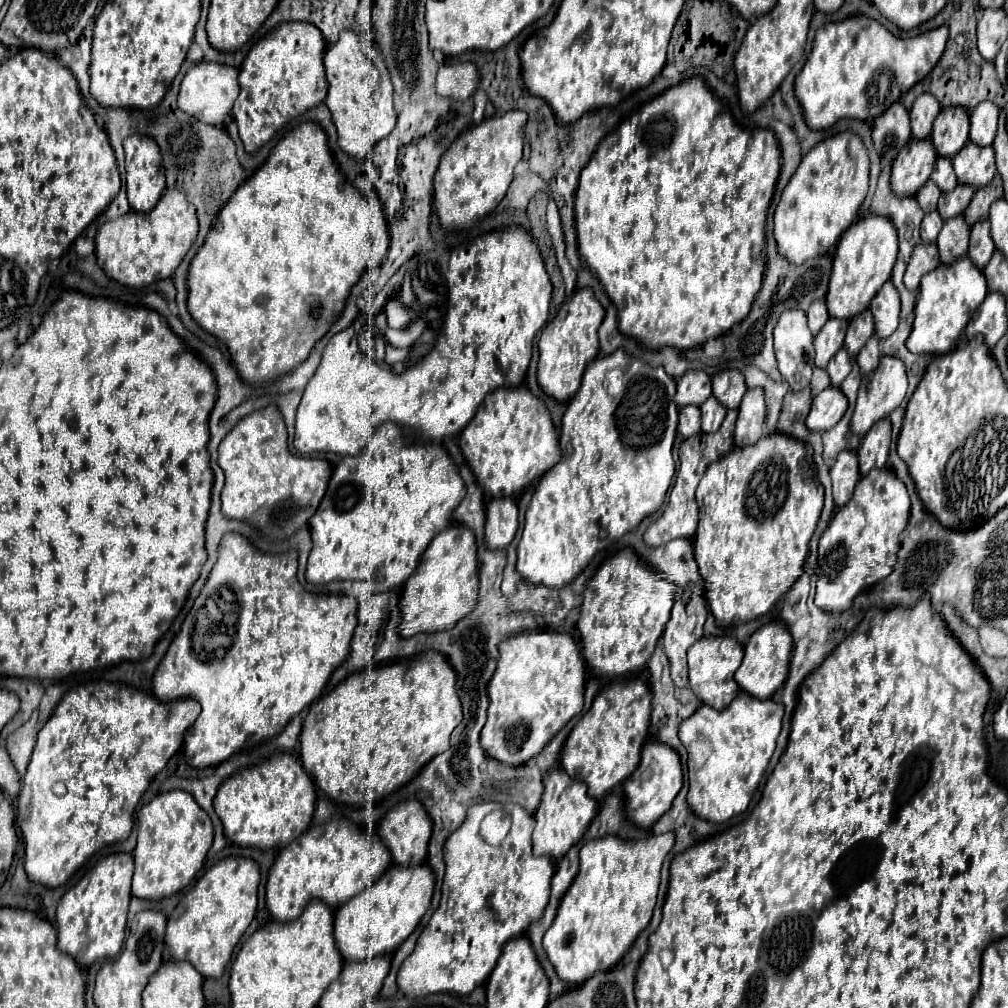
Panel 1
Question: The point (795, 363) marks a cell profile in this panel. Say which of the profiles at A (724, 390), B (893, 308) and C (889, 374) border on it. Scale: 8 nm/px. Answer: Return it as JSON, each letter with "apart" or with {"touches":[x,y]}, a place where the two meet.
{"A":"apart","B":"apart","C":"apart"}

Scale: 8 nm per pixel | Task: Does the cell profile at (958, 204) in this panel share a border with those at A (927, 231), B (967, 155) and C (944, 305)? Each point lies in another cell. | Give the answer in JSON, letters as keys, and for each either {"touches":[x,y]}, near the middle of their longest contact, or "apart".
{"A":{"touches":[940,215]},"B":{"touches":[968,184]},"C":"apart"}

